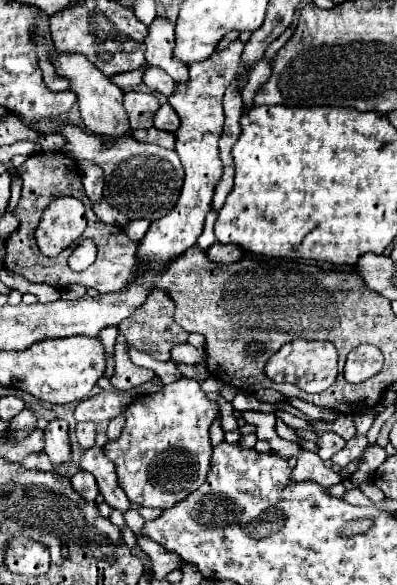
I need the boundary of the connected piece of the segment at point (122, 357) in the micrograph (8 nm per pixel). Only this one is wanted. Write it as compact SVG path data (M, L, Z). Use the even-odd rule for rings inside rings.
M119 331L115 341L115 376L111 378L113 386L119 390L135 388L143 382L151 382L157 374L147 368L135 366L128 356L128 343L125 336Z

